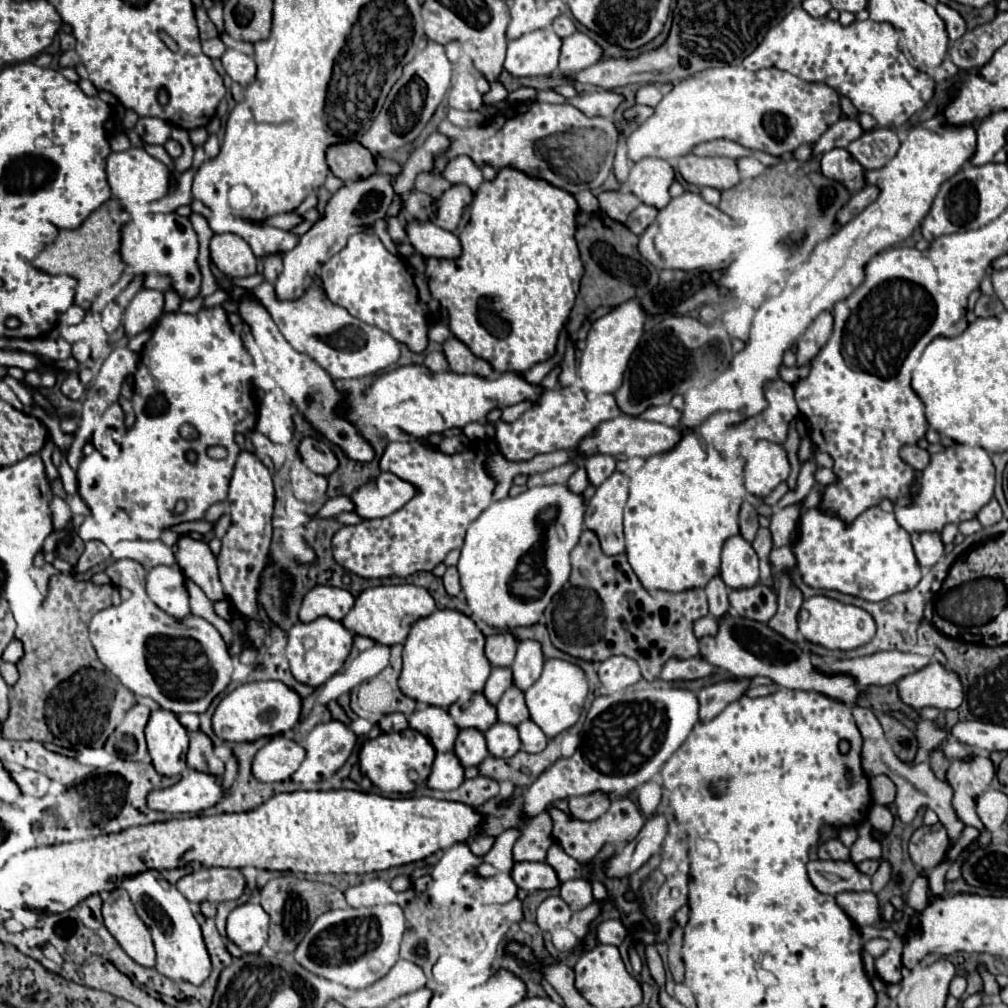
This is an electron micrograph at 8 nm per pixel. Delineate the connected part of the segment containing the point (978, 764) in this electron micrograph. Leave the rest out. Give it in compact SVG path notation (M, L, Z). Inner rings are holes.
M973 755L969 761L953 759L947 771L947 781L955 791L953 807L957 811L957 817L965 825L979 829L981 847L987 847L991 843L991 835L987 835L987 829L977 817L973 799L989 787L993 775L995 775L995 765L989 757L983 757L983 755Z

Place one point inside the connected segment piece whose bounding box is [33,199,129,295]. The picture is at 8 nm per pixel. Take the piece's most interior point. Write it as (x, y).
(90, 253)

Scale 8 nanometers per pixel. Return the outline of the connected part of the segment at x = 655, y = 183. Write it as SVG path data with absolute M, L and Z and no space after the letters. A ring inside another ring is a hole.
M645 157L631 167L627 187L645 203L657 209L669 203L669 185L675 181L673 167L665 159Z

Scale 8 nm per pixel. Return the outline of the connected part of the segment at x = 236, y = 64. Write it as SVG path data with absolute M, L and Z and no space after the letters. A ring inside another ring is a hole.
M227 49L221 57L221 63L223 63L227 75L243 87L247 87L255 79L255 61L253 61L253 57L245 55L245 53Z

